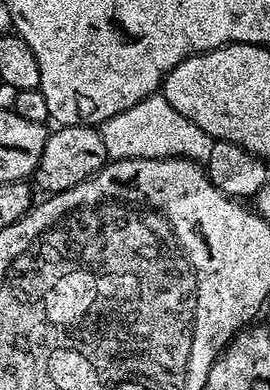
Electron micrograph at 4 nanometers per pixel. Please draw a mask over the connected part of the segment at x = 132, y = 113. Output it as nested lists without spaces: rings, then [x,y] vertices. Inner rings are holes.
[[[164,94],[149,95],[143,101],[115,113],[107,122],[100,124],[103,145],[107,145],[110,160],[115,159],[189,159],[192,163],[204,165],[211,157],[211,145],[214,139],[195,121],[187,121],[179,109],[165,99]]]

